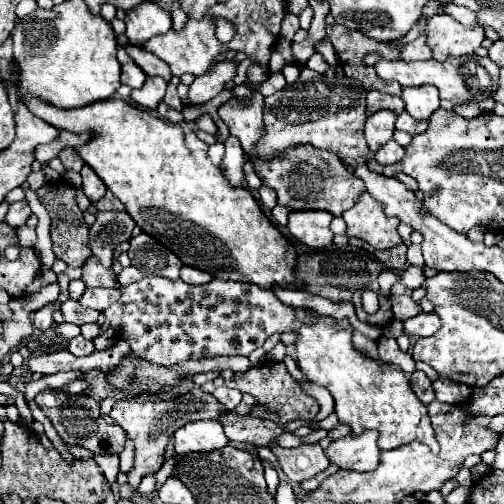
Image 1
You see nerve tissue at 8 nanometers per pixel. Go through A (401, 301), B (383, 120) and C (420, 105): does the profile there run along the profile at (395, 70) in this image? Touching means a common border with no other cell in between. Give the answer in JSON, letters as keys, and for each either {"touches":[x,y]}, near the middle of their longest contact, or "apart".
{"A":"apart","B":"apart","C":{"touches":[426,84]}}

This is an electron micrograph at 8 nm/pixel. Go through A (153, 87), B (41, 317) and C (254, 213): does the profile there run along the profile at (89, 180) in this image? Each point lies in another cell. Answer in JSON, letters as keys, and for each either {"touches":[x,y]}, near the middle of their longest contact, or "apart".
{"A":"apart","B":"apart","C":{"touches":[97,175]}}

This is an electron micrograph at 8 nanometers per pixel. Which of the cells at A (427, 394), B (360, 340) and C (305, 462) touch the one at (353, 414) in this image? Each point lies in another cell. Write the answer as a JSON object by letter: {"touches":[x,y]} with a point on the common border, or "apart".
{"A":{"touches":[415,392]},"B":{"touches":[362,351]},"C":"apart"}

